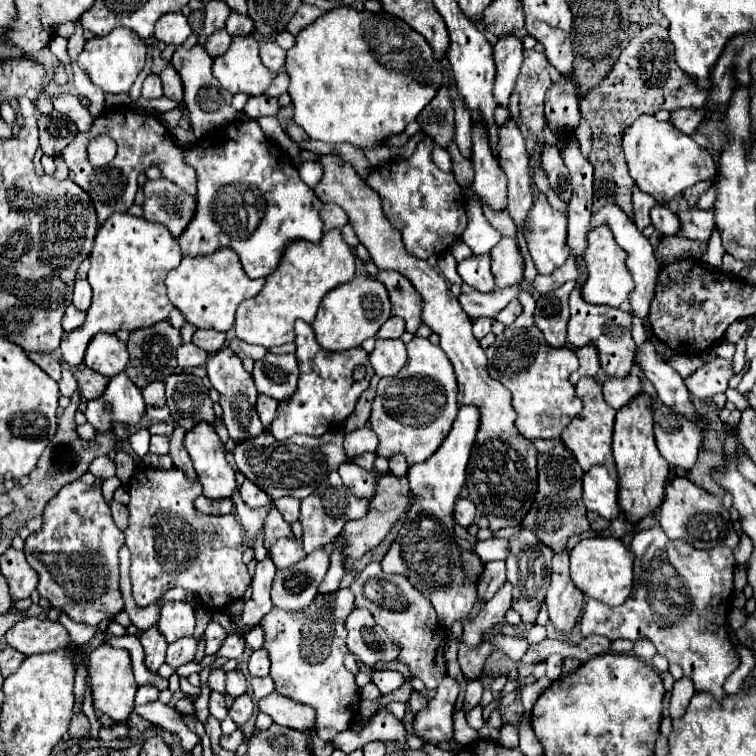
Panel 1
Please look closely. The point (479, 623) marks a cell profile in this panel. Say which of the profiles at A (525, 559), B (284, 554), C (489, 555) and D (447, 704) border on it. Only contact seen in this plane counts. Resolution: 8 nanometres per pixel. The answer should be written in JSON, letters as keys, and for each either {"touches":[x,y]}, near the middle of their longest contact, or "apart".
{"A":{"touches":[511,592]},"B":"apart","C":"apart","D":"apart"}

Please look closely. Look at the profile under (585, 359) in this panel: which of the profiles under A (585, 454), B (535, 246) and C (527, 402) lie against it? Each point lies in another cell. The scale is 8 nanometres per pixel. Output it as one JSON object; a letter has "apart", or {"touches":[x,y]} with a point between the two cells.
{"A":{"touches":[586,375]},"B":"apart","C":{"touches":[574,370]}}

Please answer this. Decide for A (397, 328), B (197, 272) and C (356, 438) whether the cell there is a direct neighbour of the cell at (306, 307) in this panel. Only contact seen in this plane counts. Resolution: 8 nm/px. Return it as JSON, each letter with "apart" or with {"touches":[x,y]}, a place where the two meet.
{"A":"apart","B":{"touches":[245,299]},"C":"apart"}

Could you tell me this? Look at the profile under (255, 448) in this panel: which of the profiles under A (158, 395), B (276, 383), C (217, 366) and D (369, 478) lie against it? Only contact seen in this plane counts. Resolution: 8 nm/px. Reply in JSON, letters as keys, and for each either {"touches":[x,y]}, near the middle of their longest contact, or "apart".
{"A":"apart","B":"apart","C":{"touches":[250,436]},"D":{"touches":[342,463]}}

